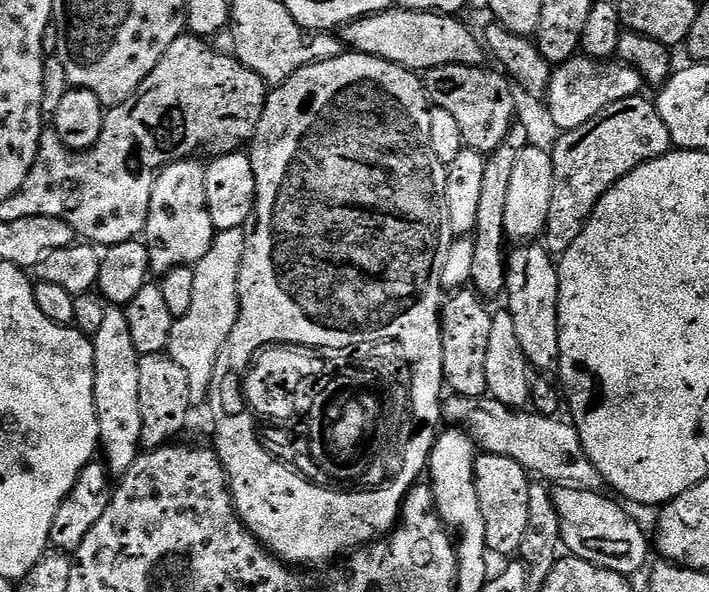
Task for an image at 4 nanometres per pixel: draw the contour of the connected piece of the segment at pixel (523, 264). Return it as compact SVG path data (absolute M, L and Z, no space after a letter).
M526 242L516 246L516 250L506 258L506 287L504 298L507 298L506 311L510 318L514 318L514 327L518 330L518 338L522 342L522 354L526 354L529 365L536 368L537 373L548 374L560 362L560 347L558 346L558 286L560 273L554 263L551 253L544 245L538 242Z

